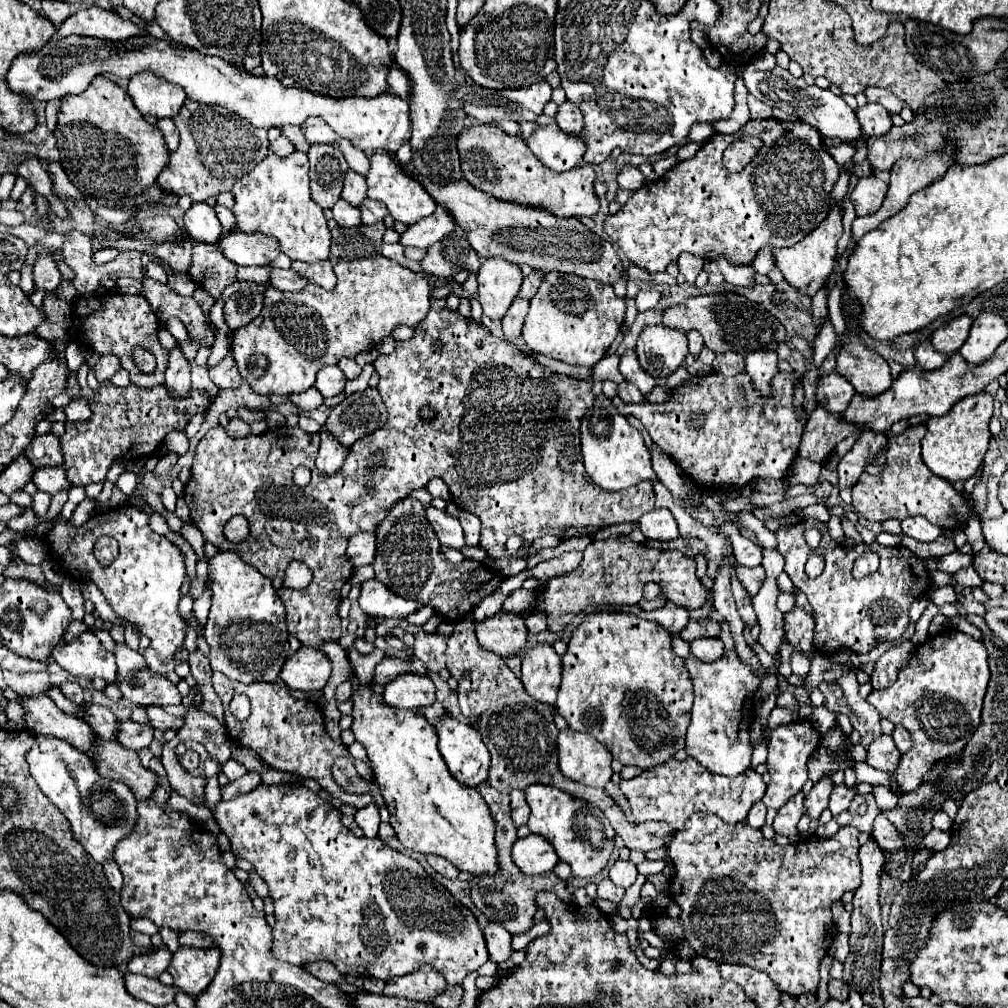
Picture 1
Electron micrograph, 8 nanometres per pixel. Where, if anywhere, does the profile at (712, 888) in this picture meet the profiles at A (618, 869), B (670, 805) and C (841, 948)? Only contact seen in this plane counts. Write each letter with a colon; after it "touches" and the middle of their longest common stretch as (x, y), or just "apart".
A: apart
B: touches (710, 813)
C: touches (832, 942)

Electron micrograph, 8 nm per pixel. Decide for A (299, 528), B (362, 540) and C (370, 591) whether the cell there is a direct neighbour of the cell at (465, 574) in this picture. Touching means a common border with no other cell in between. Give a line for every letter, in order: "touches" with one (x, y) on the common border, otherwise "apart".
A: touches (390, 510)
B: touches (375, 547)
C: touches (395, 593)

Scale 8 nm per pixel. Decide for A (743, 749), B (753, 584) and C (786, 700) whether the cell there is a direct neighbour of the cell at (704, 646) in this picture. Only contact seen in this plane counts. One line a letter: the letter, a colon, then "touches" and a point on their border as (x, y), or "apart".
A: touches (709, 661)
B: apart
C: apart

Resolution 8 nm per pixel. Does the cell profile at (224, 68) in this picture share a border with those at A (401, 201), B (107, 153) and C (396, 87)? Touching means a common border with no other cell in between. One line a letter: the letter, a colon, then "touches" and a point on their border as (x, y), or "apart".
A: touches (381, 152)
B: touches (85, 89)
C: touches (397, 95)

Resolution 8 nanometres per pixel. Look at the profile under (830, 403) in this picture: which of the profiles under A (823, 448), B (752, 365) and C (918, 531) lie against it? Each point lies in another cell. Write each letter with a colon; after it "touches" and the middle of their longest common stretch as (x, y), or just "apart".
A: touches (828, 410)
B: apart
C: apart

